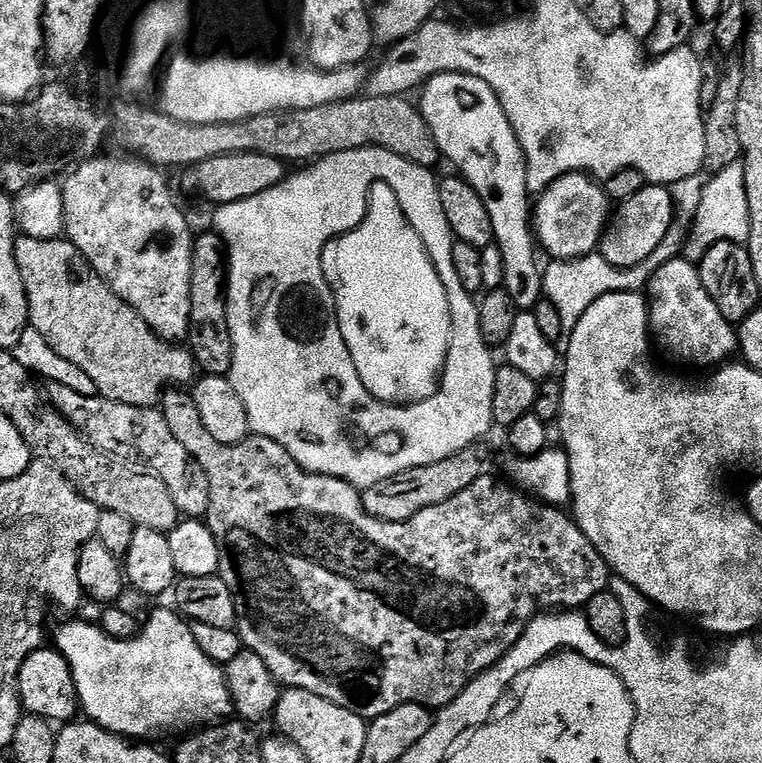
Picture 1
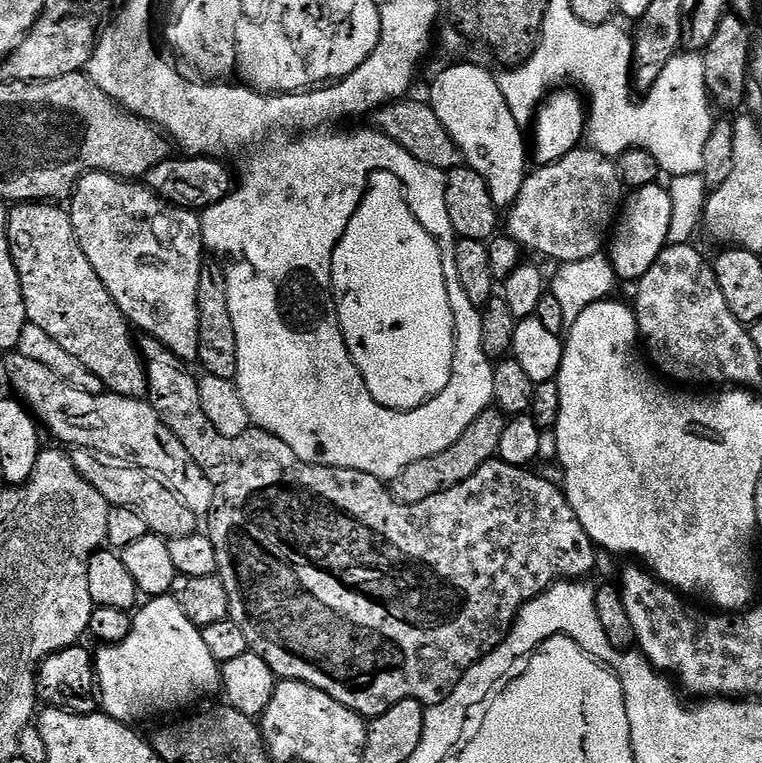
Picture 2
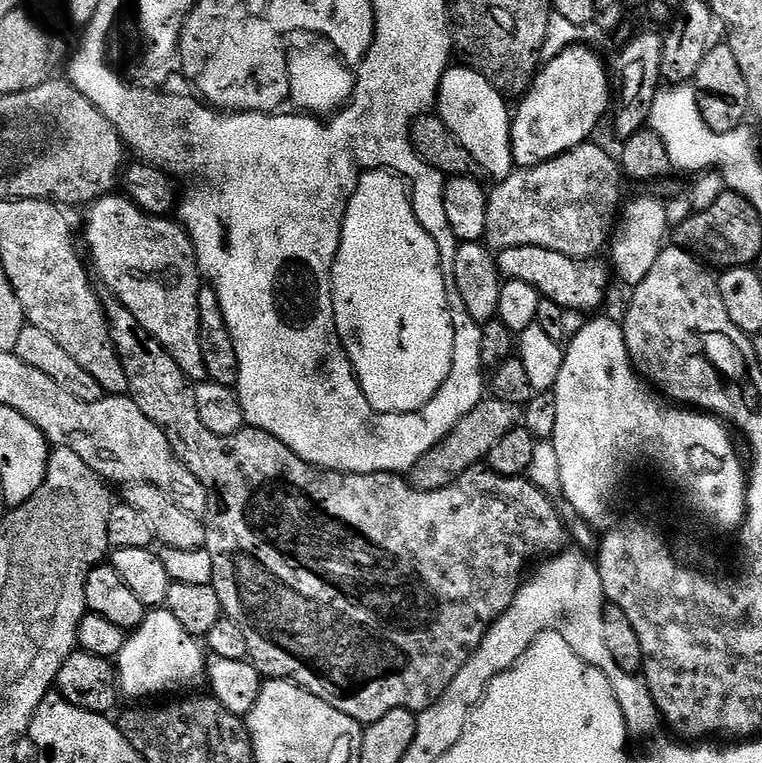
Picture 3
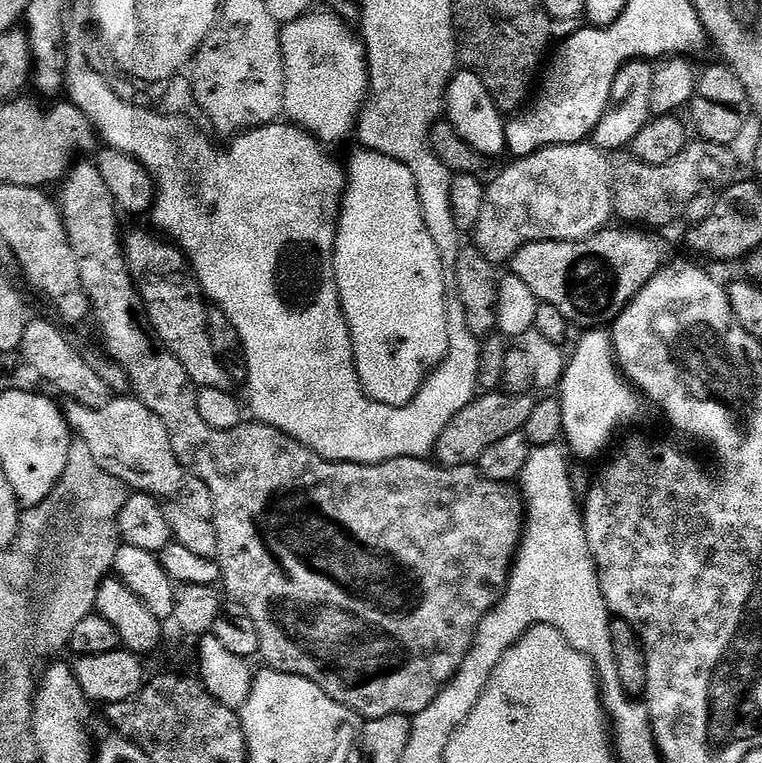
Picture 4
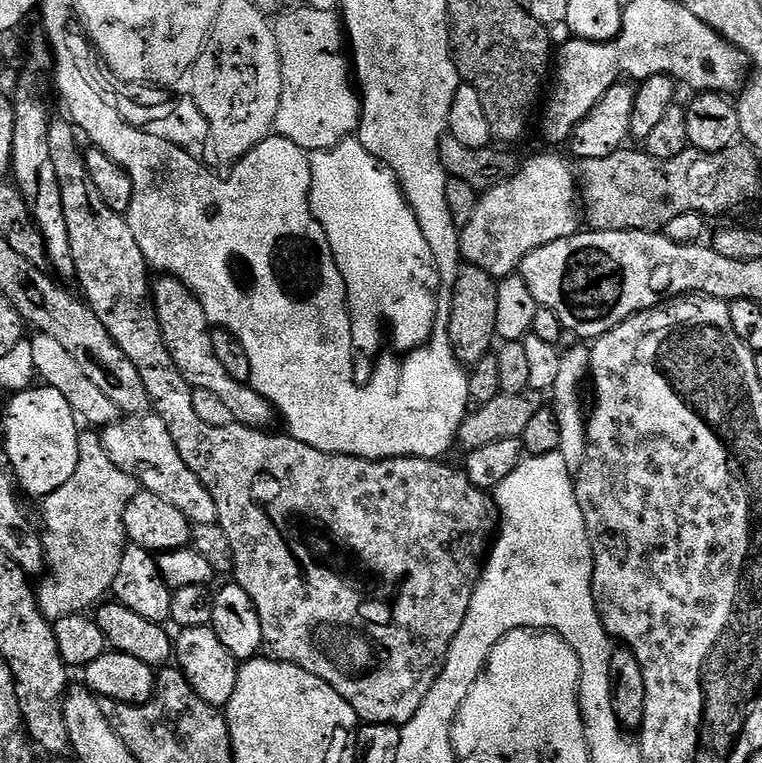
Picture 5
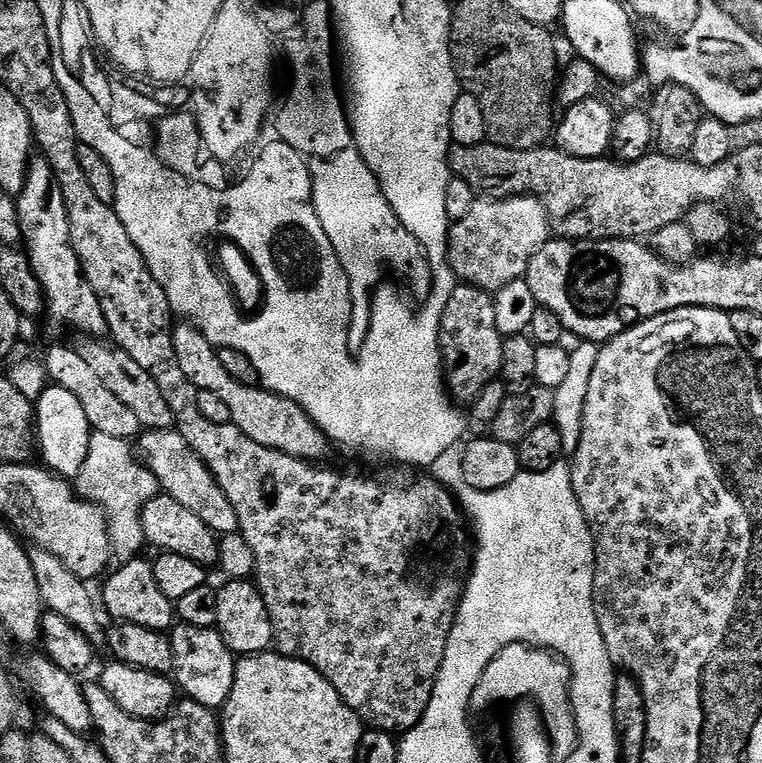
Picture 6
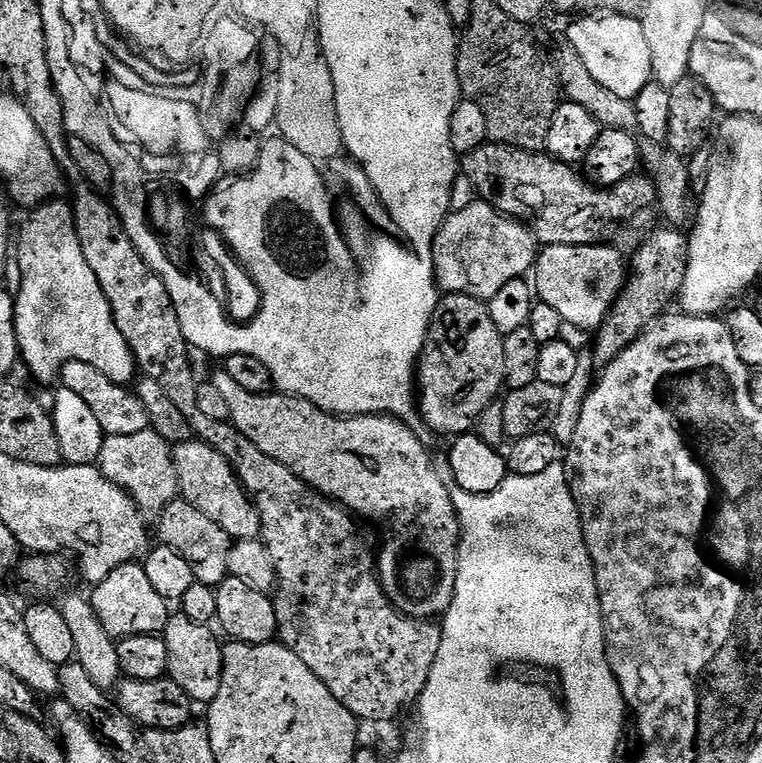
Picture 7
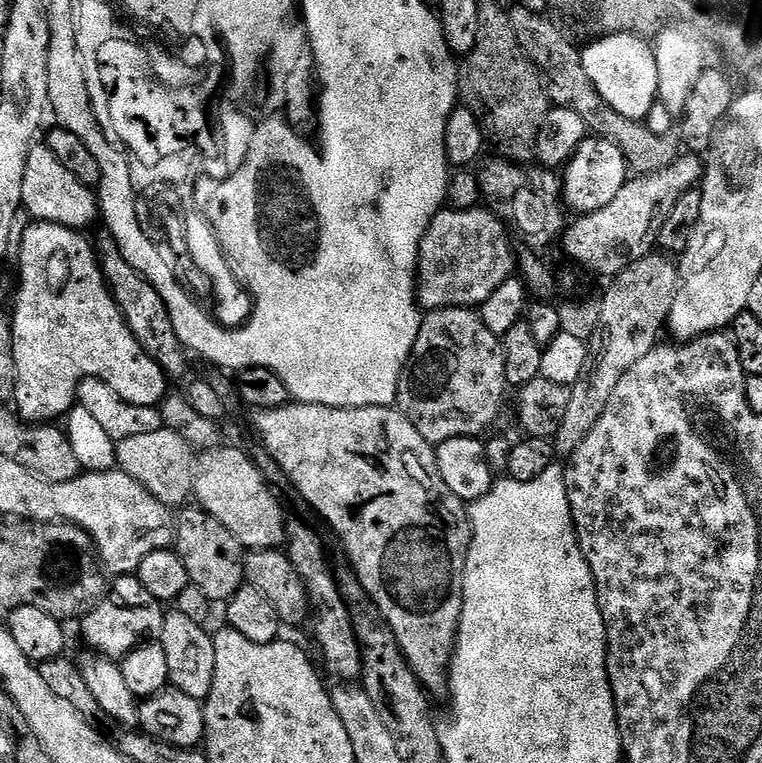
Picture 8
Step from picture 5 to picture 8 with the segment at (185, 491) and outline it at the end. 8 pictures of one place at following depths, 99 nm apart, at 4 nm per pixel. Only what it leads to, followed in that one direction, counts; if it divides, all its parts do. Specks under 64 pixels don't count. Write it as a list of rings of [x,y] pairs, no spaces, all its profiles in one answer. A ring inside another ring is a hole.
[[[228,447],[210,448],[199,453],[196,462],[195,503],[214,518],[218,518],[218,522],[222,522],[222,526],[226,526],[226,530],[230,530],[230,534],[234,534],[234,538],[238,538],[238,542],[243,544],[245,549],[279,549],[286,540],[286,519],[284,520],[283,514],[280,513],[280,504],[272,493],[275,491],[247,451],[244,453],[240,448]]]

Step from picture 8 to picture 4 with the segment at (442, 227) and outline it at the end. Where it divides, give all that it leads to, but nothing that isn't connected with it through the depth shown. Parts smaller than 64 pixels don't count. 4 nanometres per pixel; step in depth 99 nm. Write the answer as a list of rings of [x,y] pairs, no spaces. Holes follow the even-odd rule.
[[[581,142],[543,148],[540,152],[511,162],[513,164],[500,177],[497,175],[485,187],[482,215],[474,229],[474,247],[492,264],[507,265],[518,254],[518,250],[522,250],[522,246],[539,240],[585,240],[609,227],[608,219],[614,216],[610,160],[595,144]]]

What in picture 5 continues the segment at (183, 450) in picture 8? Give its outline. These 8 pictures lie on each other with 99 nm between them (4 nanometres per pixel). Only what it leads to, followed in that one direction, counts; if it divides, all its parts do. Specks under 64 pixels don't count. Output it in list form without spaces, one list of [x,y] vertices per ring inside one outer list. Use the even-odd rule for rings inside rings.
[[[96,430],[81,431],[78,442],[78,466],[74,469],[74,474],[66,481],[66,486],[58,486],[54,494],[45,496],[42,500],[42,539],[46,553],[46,575],[39,581],[41,584],[38,584],[38,607],[49,622],[61,620],[70,614],[87,613],[95,609],[111,593],[114,578],[118,578],[118,570],[122,567],[122,554],[130,544],[124,529],[126,506],[130,506],[130,498],[134,498],[137,491],[138,485],[134,477],[126,474],[126,470],[118,470],[118,466],[110,462],[102,443],[101,433]]]

